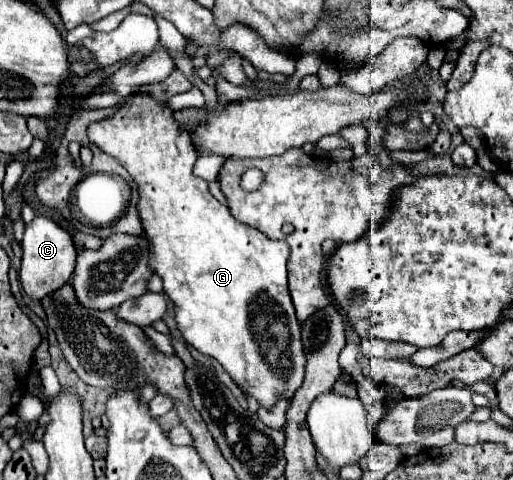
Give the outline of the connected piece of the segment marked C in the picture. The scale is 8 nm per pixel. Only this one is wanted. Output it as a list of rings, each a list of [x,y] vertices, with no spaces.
[[[36,216],[24,228],[22,238],[22,266],[20,266],[20,282],[28,296],[34,300],[42,300],[46,294],[58,290],[66,284],[76,268],[76,248],[72,244],[72,236],[50,216]]]

